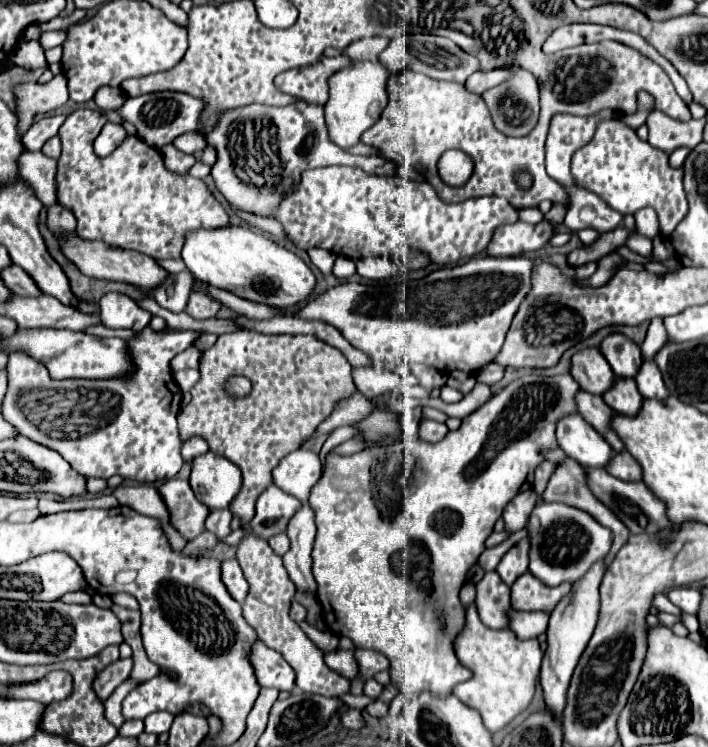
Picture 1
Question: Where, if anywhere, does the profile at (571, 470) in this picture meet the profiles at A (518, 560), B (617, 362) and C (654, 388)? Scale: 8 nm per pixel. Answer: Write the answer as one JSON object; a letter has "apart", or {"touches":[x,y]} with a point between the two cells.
{"A":"apart","B":"apart","C":"apart"}

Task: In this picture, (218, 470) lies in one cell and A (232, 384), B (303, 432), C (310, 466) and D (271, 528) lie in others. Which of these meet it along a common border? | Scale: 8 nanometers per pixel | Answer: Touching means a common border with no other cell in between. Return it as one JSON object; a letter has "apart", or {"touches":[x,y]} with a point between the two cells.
{"A":"apart","B":{"touches":[237,467]},"C":"apart","D":"apart"}

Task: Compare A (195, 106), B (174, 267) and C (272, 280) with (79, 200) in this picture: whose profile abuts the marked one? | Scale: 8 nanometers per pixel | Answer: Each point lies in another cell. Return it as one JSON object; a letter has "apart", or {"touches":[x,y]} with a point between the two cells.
{"A":{"touches":[147,142]},"B":{"touches":[168,258]},"C":{"touches":[196,229]}}

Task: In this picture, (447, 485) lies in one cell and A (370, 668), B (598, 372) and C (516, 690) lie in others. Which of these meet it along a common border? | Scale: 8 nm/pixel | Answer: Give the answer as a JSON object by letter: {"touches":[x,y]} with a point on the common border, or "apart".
{"A":{"touches":[377,651]},"B":{"touches":[575,379]},"C":{"touches":[457,655]}}

